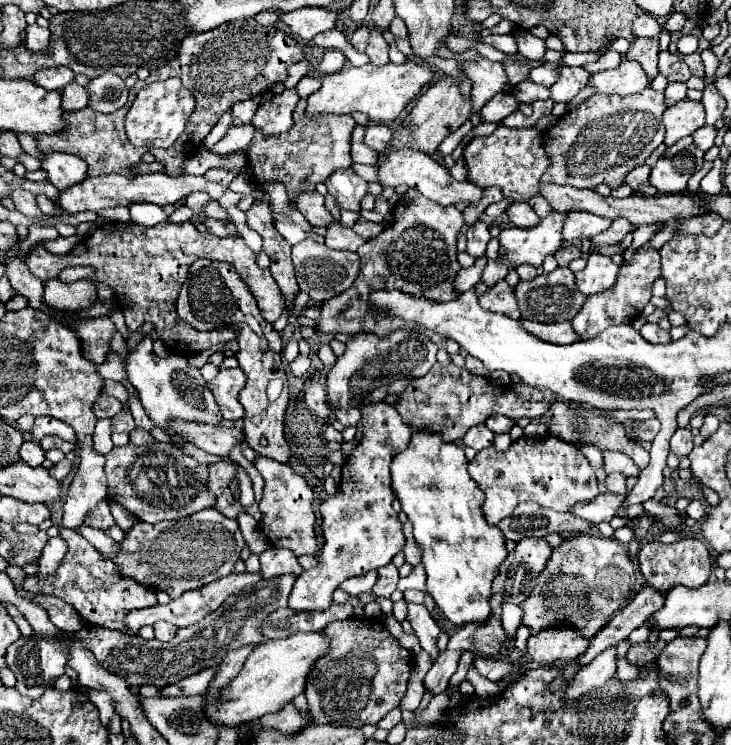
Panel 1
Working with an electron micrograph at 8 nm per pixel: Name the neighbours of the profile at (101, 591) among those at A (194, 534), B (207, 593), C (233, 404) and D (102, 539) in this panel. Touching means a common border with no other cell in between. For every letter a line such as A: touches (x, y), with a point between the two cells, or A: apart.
A: touches (126, 576)
B: touches (138, 609)
C: apart
D: touches (88, 541)

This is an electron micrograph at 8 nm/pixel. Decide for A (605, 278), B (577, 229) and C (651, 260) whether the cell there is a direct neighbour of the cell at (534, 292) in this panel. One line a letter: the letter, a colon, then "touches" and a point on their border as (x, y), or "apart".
A: touches (577, 287)
B: apart
C: touches (579, 309)

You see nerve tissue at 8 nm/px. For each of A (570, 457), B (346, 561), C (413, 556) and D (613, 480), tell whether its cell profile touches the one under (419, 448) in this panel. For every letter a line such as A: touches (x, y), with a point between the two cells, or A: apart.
A: touches (483, 494)
B: touches (391, 461)
C: touches (415, 539)
D: apart

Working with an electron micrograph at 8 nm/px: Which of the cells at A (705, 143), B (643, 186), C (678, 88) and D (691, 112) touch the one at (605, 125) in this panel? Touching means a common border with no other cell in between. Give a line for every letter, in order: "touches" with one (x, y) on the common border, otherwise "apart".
A: apart
B: touches (631, 169)
C: touches (664, 99)
D: touches (663, 124)

